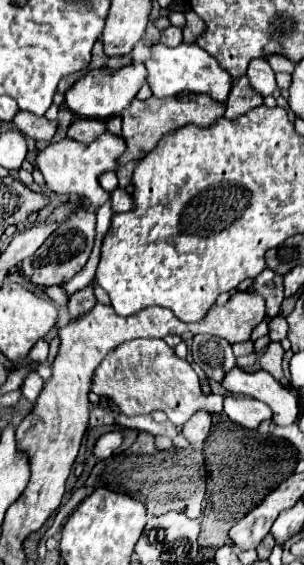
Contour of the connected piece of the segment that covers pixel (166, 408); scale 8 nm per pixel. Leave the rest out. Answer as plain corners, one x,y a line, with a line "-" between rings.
132,340
112,350
94,372
92,392
110,398
128,416
162,410
176,426
182,426
198,410
222,412
222,396
202,394
190,362
178,358
164,340

